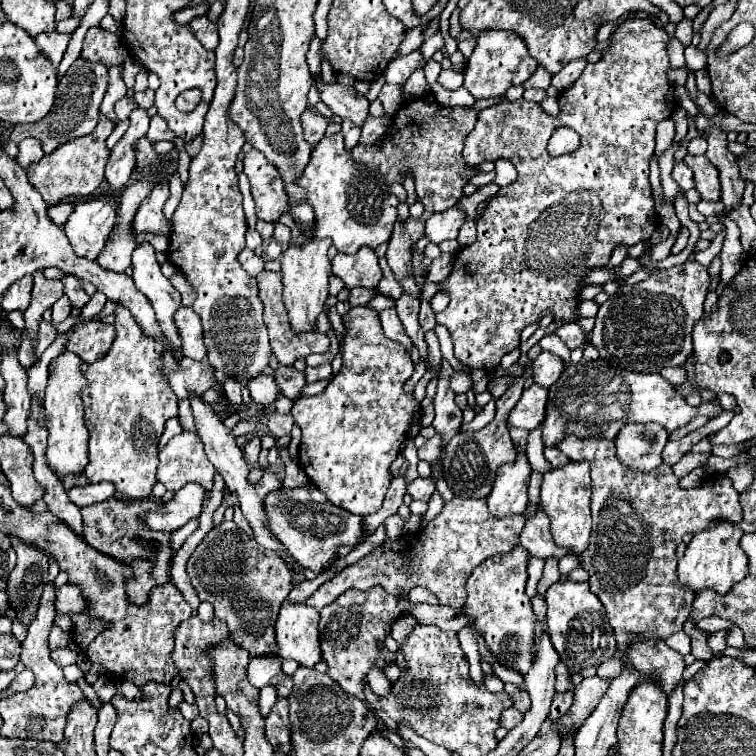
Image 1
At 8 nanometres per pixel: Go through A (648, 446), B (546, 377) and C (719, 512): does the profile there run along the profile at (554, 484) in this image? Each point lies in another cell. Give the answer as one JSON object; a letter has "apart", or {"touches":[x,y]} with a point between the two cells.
{"A":"apart","B":"apart","C":{"touches":[590,502]}}

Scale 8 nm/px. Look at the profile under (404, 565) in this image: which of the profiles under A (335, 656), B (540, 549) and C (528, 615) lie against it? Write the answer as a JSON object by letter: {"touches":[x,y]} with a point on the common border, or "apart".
{"A":{"touches":[358,589]},"B":{"touches":[519,533]},"C":{"touches":[479,564]}}

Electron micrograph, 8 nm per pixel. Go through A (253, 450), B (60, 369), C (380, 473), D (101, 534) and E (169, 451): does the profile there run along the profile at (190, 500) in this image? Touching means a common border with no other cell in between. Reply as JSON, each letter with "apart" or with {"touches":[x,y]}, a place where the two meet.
{"A":"apart","B":"apart","C":"apart","D":{"touches":[149,525]},"E":{"touches":[195,482]}}

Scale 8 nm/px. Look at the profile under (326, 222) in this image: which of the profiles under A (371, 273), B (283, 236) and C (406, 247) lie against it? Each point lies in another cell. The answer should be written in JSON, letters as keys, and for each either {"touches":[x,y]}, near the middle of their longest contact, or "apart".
{"A":{"touches":[357,251]},"B":"apart","C":{"touches":[391,231]}}

